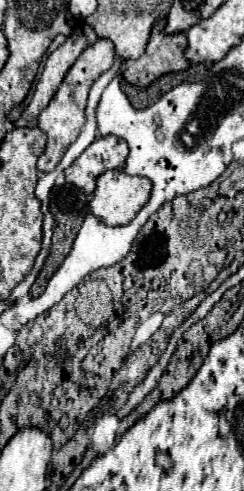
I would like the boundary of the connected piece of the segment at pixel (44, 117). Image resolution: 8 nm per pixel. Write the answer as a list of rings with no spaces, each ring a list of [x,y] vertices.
[[[98,40],[94,44],[90,44],[80,58],[72,64],[72,68],[68,70],[68,74],[64,76],[60,88],[56,90],[56,94],[52,96],[50,104],[40,112],[38,116],[38,128],[48,136],[46,142],[46,150],[42,152],[42,156],[38,158],[38,170],[40,172],[50,172],[56,168],[56,164],[62,160],[66,148],[76,140],[76,136],[80,134],[80,128],[84,126],[84,108],[86,108],[86,98],[88,98],[88,90],[94,84],[96,78],[100,78],[110,66],[114,64],[114,44],[110,40]]]

